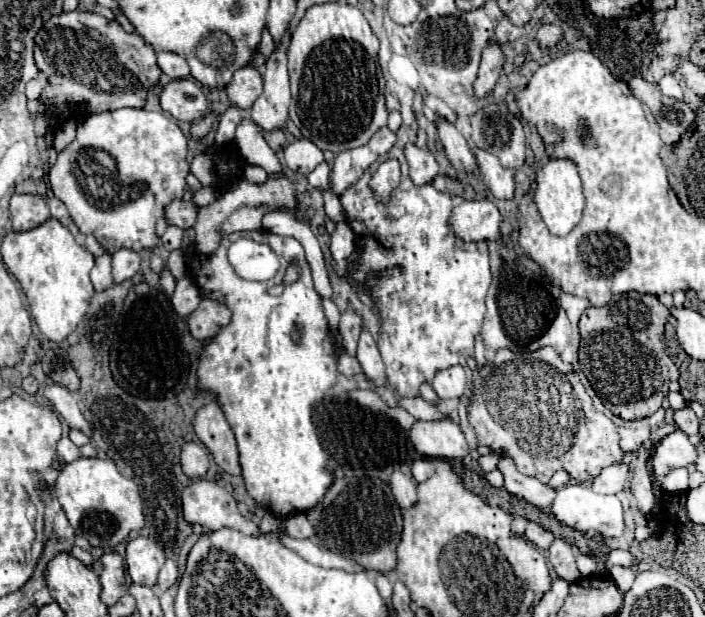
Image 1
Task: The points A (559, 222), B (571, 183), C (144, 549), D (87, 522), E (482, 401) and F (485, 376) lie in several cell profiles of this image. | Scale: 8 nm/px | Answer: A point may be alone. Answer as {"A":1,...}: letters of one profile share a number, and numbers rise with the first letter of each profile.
{"A":1,"B":1,"C":2,"D":3,"E":4,"F":4}

